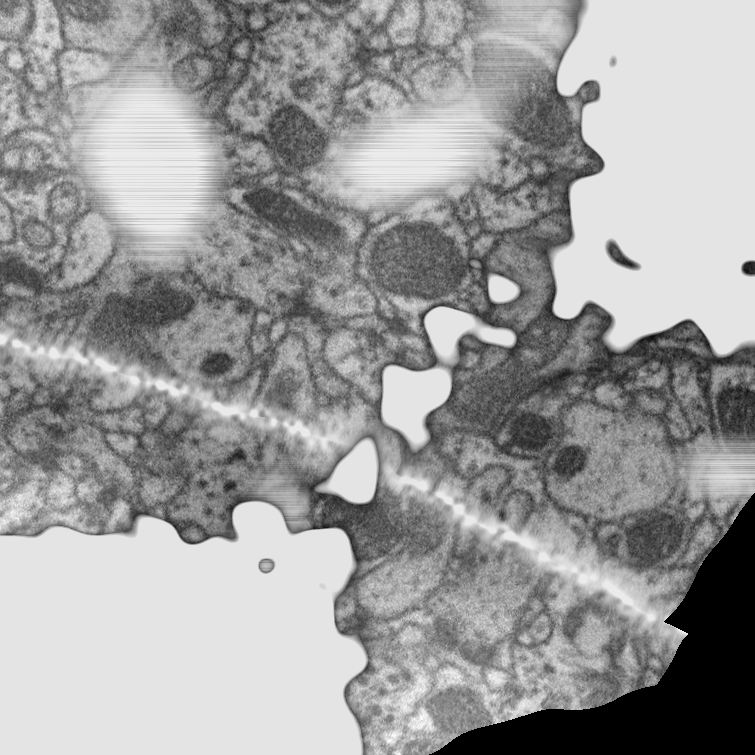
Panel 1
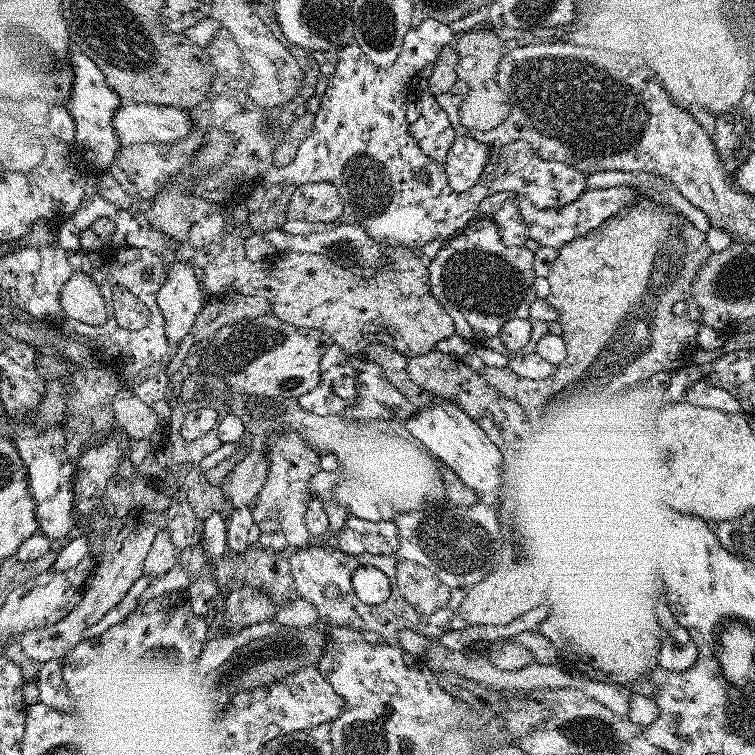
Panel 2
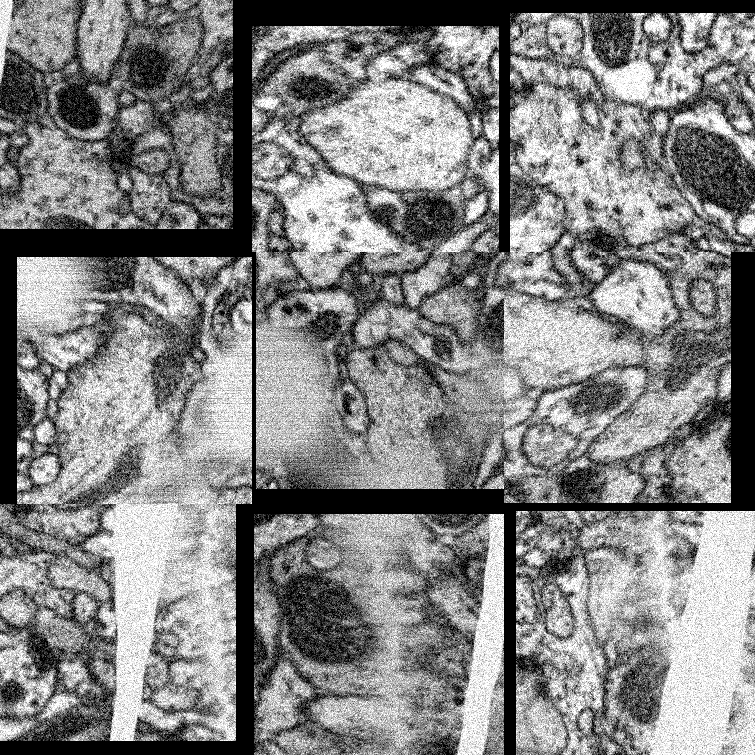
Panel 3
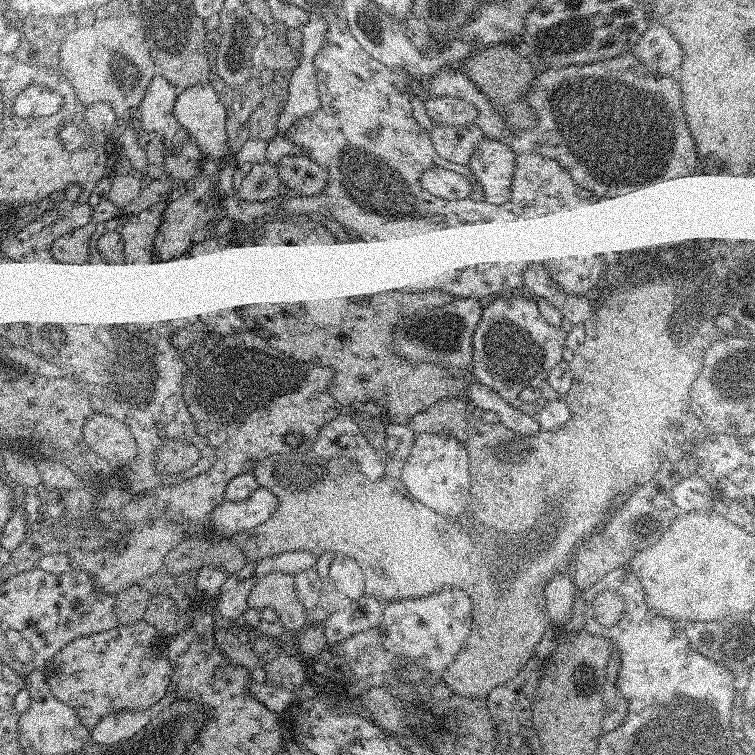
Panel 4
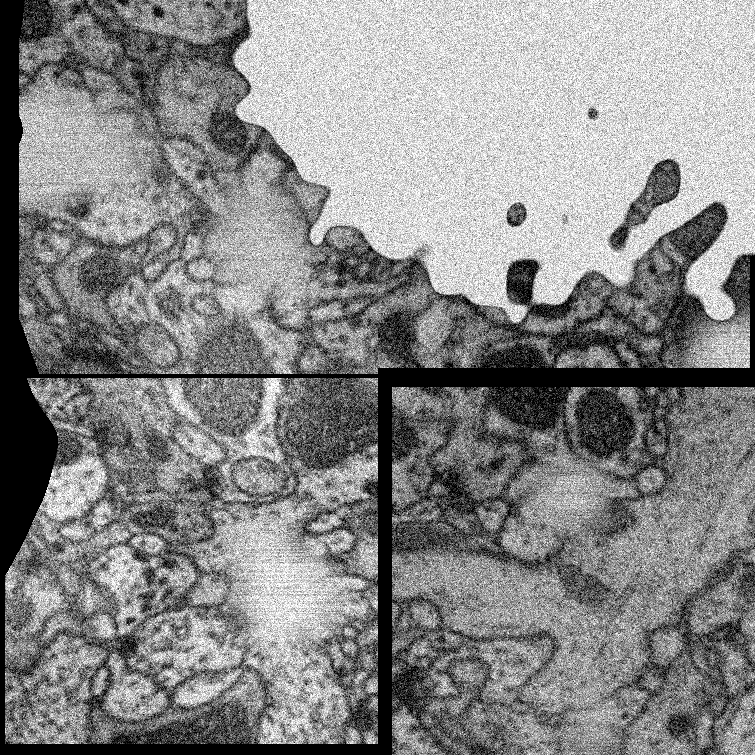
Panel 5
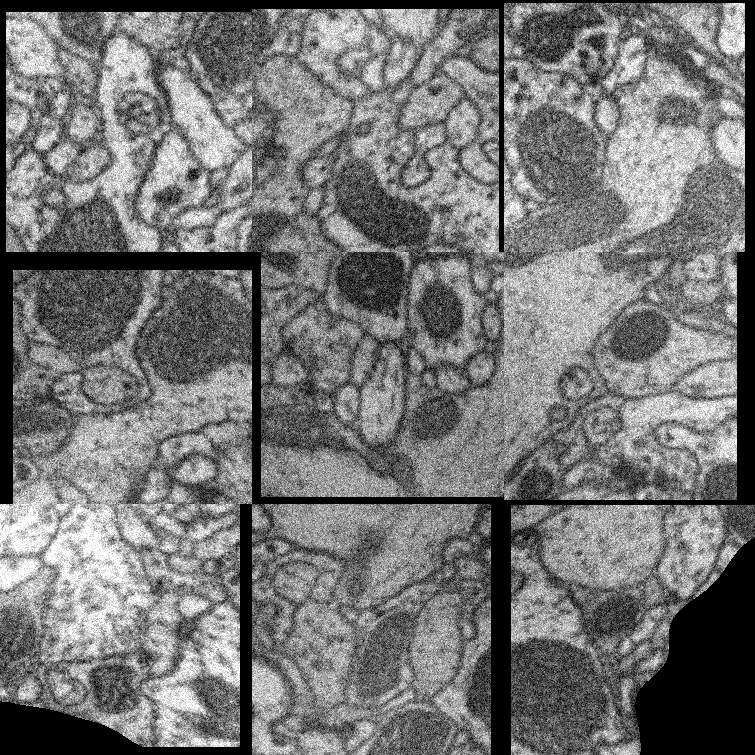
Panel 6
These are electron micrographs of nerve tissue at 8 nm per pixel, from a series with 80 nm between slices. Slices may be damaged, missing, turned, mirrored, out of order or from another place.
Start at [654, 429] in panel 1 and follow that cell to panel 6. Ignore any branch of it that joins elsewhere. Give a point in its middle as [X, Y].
[607, 538]

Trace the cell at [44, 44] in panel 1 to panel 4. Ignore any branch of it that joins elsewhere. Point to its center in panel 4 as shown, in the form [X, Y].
[157, 108]

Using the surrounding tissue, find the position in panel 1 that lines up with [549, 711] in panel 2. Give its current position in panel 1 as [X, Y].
[424, 686]

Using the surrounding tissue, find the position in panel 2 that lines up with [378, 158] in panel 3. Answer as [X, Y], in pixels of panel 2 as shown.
[702, 492]

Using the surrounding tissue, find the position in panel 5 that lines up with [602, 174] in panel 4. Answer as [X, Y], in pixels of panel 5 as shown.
[687, 248]

